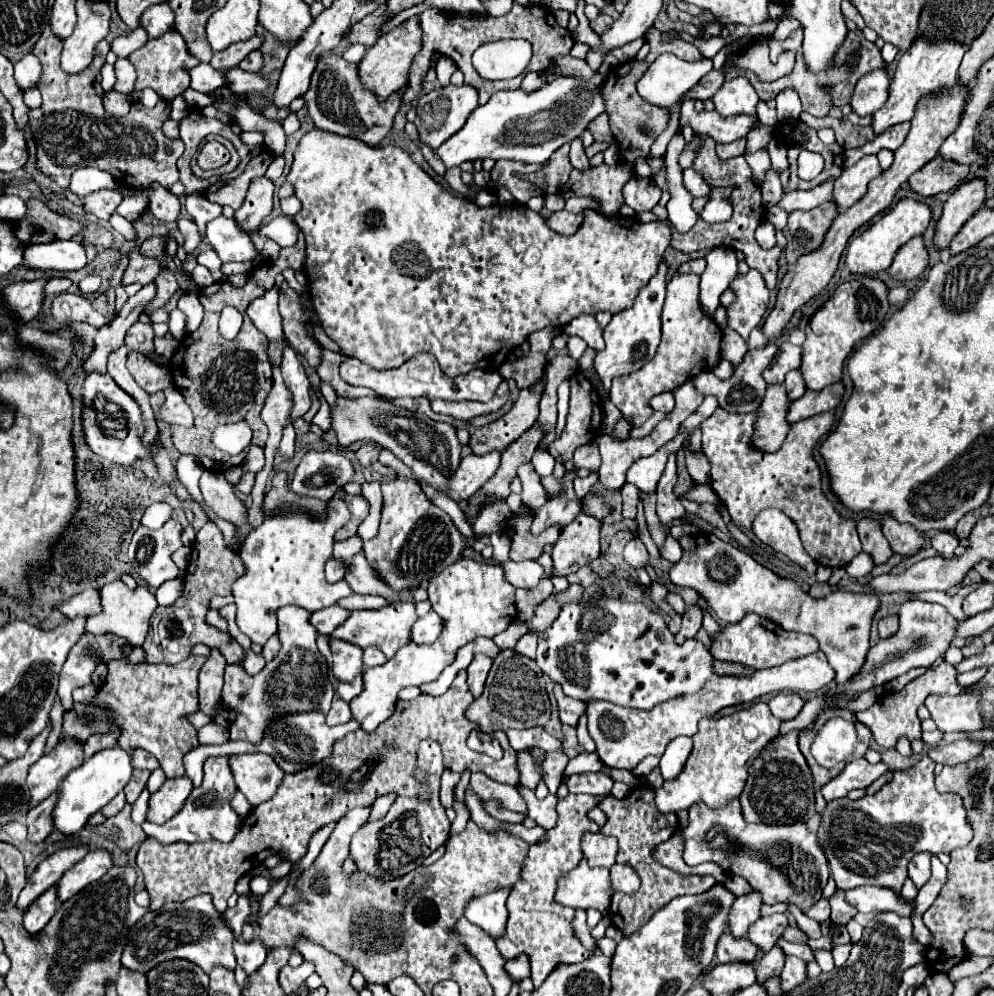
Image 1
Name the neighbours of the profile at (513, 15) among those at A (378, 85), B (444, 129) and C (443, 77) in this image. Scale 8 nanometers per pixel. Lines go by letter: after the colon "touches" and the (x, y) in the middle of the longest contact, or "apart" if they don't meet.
A: touches (416, 54)
B: touches (475, 90)
C: touches (450, 59)

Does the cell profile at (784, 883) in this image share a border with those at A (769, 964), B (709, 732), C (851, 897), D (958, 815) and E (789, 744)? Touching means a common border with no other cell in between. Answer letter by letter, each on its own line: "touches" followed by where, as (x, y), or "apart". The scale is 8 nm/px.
A: apart
B: touches (712, 806)
C: apart
D: touches (824, 853)
E: touches (764, 823)

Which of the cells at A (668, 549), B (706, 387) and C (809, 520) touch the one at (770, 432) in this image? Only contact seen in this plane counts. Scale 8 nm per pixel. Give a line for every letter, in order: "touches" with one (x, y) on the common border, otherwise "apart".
A: apart
B: touches (761, 399)
C: touches (759, 448)

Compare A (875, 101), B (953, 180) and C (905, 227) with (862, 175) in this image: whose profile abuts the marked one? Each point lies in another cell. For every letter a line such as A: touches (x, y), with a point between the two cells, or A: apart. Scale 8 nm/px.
A: apart
B: apart
C: apart

